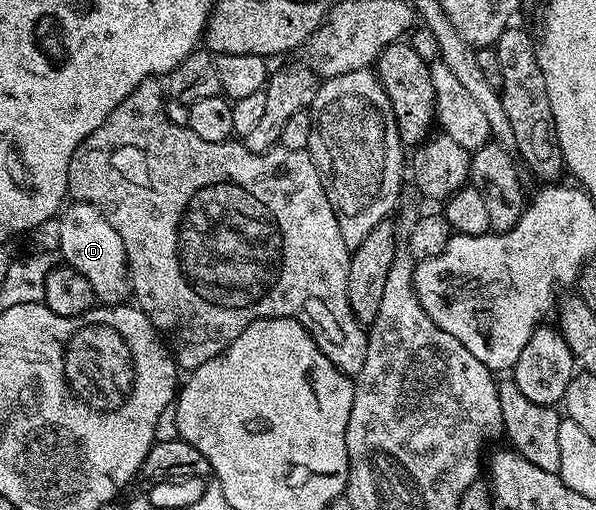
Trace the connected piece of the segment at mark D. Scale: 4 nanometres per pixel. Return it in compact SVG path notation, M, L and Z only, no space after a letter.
M69 203L59 213L58 219L60 221L58 252L63 263L69 268L78 270L78 274L82 274L86 282L90 282L101 305L125 303L132 290L132 281L128 279L128 258L122 238L118 238L118 230L110 226L108 219L93 204Z

